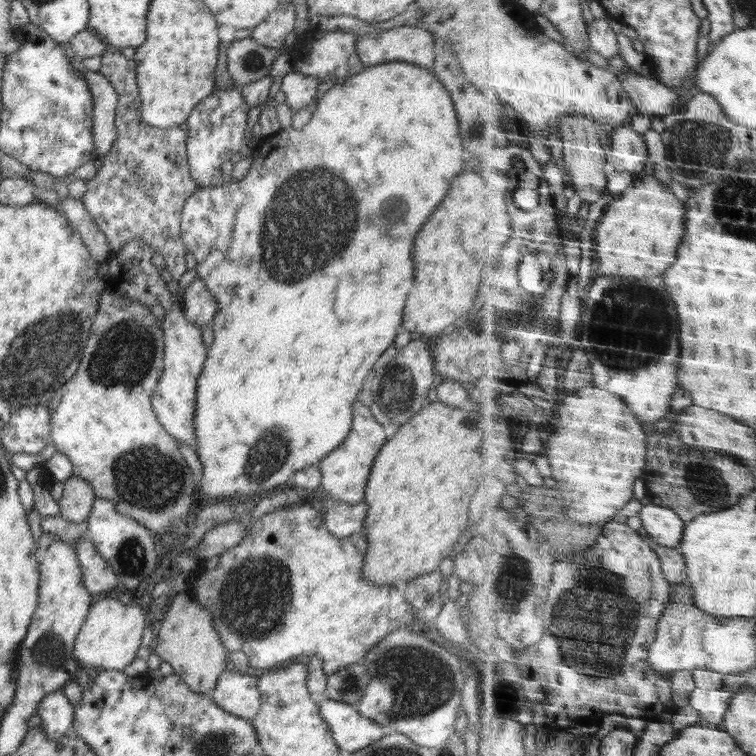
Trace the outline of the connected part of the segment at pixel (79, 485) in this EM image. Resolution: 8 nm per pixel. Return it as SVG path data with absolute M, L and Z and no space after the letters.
M70 475L63 481L62 498L60 505L60 517L70 523L81 523L88 519L96 496L92 485L77 476Z

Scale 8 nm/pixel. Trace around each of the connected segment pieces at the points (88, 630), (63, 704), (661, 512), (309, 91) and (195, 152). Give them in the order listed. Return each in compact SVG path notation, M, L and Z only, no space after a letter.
M102 596L99 601L90 605L90 610L76 635L74 657L81 665L123 671L136 657L141 647L142 632L147 626L148 620L142 600L126 605L118 599Z
M62 689L47 694L38 703L36 714L40 716L40 727L43 728L45 735L52 740L60 738L72 729L73 704L70 704Z
M651 502L644 506L639 516L656 543L676 549L684 540L687 522L672 508Z
M298 71L285 74L281 82L281 91L286 95L286 102L295 113L304 107L312 107L320 96L321 82L312 76Z
M217 86L190 111L190 116L184 122L187 131L186 152L190 176L198 189L222 184L222 164L230 160L233 152L242 152L244 148L247 111L248 106L238 87L220 89Z

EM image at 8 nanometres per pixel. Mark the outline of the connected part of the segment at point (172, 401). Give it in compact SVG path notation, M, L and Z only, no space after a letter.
M174 303L171 309L165 312L164 320L161 323L165 346L164 370L162 370L162 378L158 382L158 388L154 389L154 394L152 394L152 409L154 409L157 419L170 436L184 443L185 446L190 446L193 450L196 450L196 433L194 433L193 425L194 412L196 412L196 394L198 394L198 378L202 374L203 362L206 360L208 348L203 343L201 330L185 317L183 309L182 303Z

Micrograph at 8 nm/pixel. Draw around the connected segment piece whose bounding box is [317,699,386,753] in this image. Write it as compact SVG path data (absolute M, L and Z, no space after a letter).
M332 699L320 700L317 705L341 752L360 750L386 735L382 726L361 716L355 705Z

